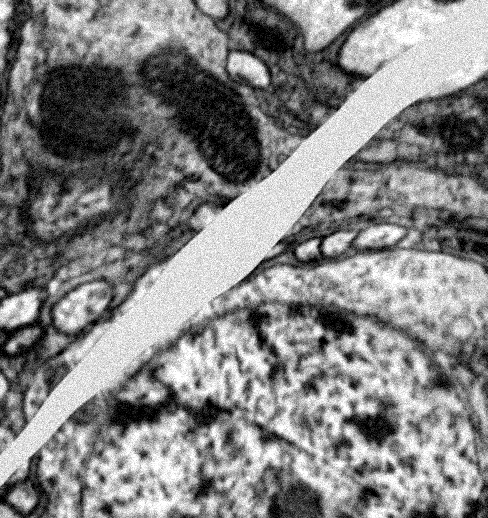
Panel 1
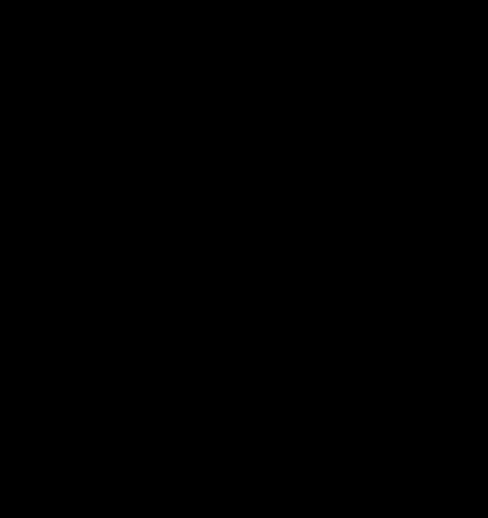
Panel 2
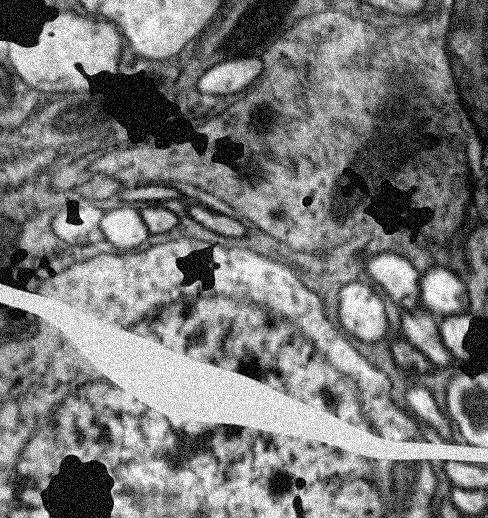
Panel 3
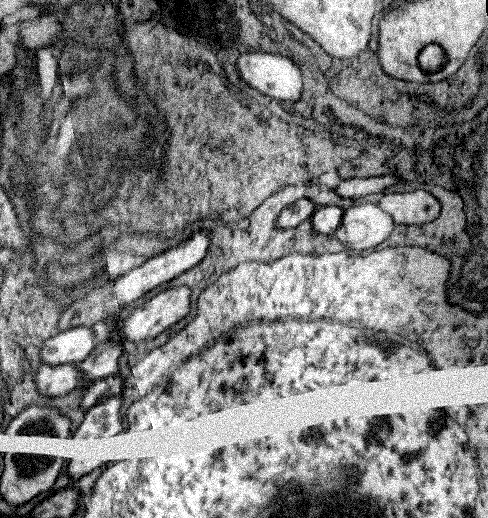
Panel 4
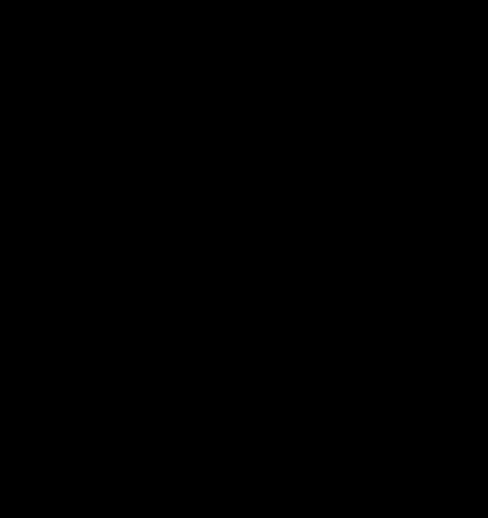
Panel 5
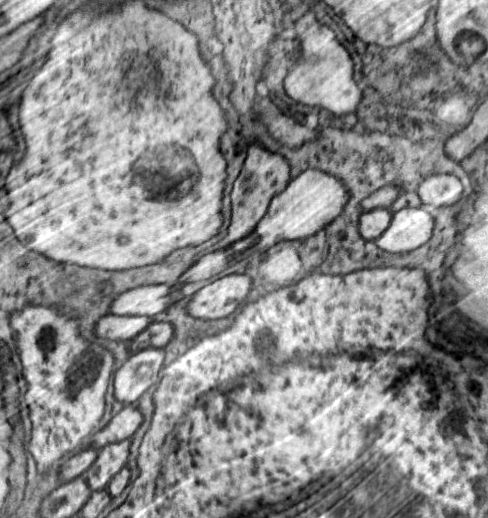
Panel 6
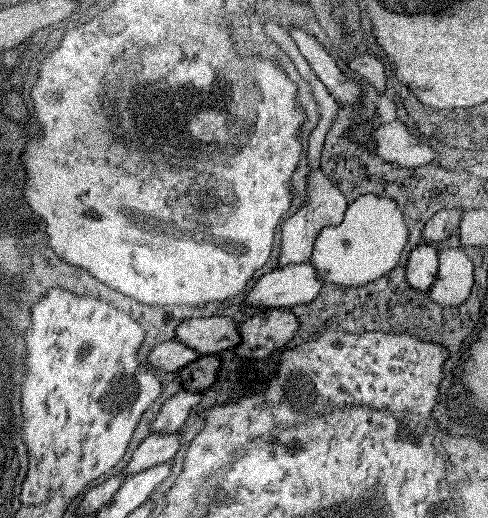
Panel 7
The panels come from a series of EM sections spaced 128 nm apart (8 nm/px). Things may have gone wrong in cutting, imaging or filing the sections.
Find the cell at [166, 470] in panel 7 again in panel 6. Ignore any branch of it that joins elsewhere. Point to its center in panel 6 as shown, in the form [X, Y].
[111, 460]

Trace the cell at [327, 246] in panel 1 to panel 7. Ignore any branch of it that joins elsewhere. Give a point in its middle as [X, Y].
[455, 278]

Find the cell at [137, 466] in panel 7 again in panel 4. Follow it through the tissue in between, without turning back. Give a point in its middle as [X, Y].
[61, 507]

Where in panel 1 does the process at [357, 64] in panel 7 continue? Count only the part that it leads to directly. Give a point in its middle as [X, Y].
[243, 67]

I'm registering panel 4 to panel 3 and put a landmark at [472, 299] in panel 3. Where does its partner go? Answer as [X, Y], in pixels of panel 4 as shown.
[24, 363]

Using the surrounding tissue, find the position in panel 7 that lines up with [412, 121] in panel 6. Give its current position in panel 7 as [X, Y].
[450, 170]

